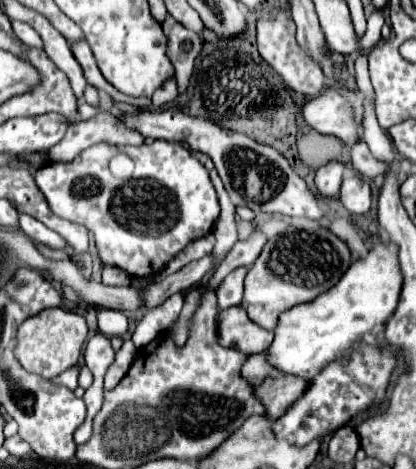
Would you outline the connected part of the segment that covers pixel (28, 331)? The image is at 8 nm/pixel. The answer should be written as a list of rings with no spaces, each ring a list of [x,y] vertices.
[[[47,308],[43,312],[27,318],[17,328],[15,356],[27,372],[37,374],[41,378],[51,378],[79,362],[85,340],[87,340],[87,324],[85,324],[83,316],[63,310],[63,308]]]

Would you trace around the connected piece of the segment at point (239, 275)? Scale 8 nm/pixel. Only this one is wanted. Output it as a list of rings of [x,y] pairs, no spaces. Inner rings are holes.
[[[237,268],[235,272],[231,272],[231,274],[217,286],[217,304],[219,304],[221,310],[241,304],[245,274],[247,274],[247,268]]]

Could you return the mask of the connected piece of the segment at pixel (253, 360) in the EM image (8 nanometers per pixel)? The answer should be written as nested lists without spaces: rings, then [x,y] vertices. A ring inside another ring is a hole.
[[[251,354],[241,368],[241,376],[255,388],[255,396],[265,406],[265,416],[269,420],[279,418],[279,414],[287,410],[287,404],[307,388],[305,380],[267,366],[265,354]]]

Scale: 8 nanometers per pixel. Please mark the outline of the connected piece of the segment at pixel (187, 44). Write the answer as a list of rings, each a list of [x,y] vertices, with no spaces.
[[[171,14],[165,16],[163,30],[165,30],[165,36],[169,40],[167,54],[171,56],[171,62],[175,66],[177,90],[179,90],[179,94],[183,94],[189,86],[195,60],[201,54],[203,40],[199,38],[199,34],[195,34],[191,30],[187,30],[183,24],[179,24]]]

